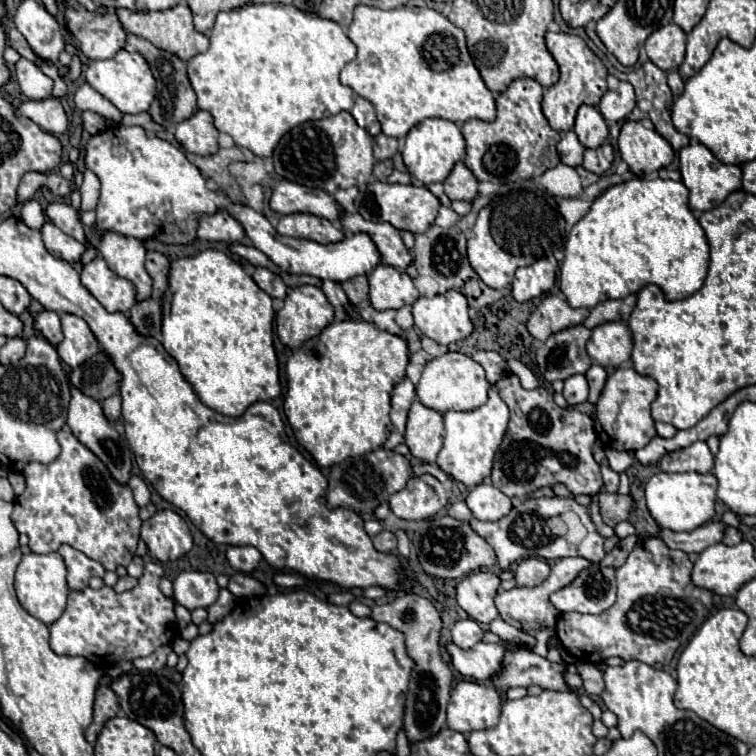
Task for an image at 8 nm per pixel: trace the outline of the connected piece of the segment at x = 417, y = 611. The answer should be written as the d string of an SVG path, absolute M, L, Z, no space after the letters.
M406 593L392 603L374 605L372 607L374 621L388 623L392 629L404 633L406 637L406 653L414 661L414 669L410 673L410 689L406 695L406 709L404 709L404 729L408 741L420 741L426 737L436 735L446 725L446 705L450 699L452 687L452 671L444 663L440 653L440 613L434 605L414 593Z

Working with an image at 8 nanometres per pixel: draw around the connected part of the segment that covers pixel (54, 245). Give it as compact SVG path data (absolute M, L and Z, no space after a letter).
M44 223L42 227L42 241L46 245L46 249L56 257L56 259L64 259L68 263L80 263L82 261L82 255L86 251L86 247L72 239L70 235L62 233L56 225L52 223Z

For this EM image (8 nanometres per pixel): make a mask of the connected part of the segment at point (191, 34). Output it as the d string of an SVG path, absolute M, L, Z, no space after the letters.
M180 3L168 11L128 11L128 9L116 9L118 19L122 23L122 27L136 35L136 37L144 37L146 41L150 41L152 45L170 51L174 55L178 55L182 61L192 59L198 53L204 53L208 49L208 35L200 33L194 29L192 25L192 11L186 3Z

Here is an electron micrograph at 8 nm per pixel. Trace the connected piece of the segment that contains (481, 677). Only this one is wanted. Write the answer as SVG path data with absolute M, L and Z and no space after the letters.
M504 641L500 643L476 643L472 649L462 651L454 643L448 645L448 653L452 655L452 665L456 671L460 671L464 677L472 677L476 681L490 681L494 679L504 665L504 655L508 651L516 651L514 645L508 645Z

